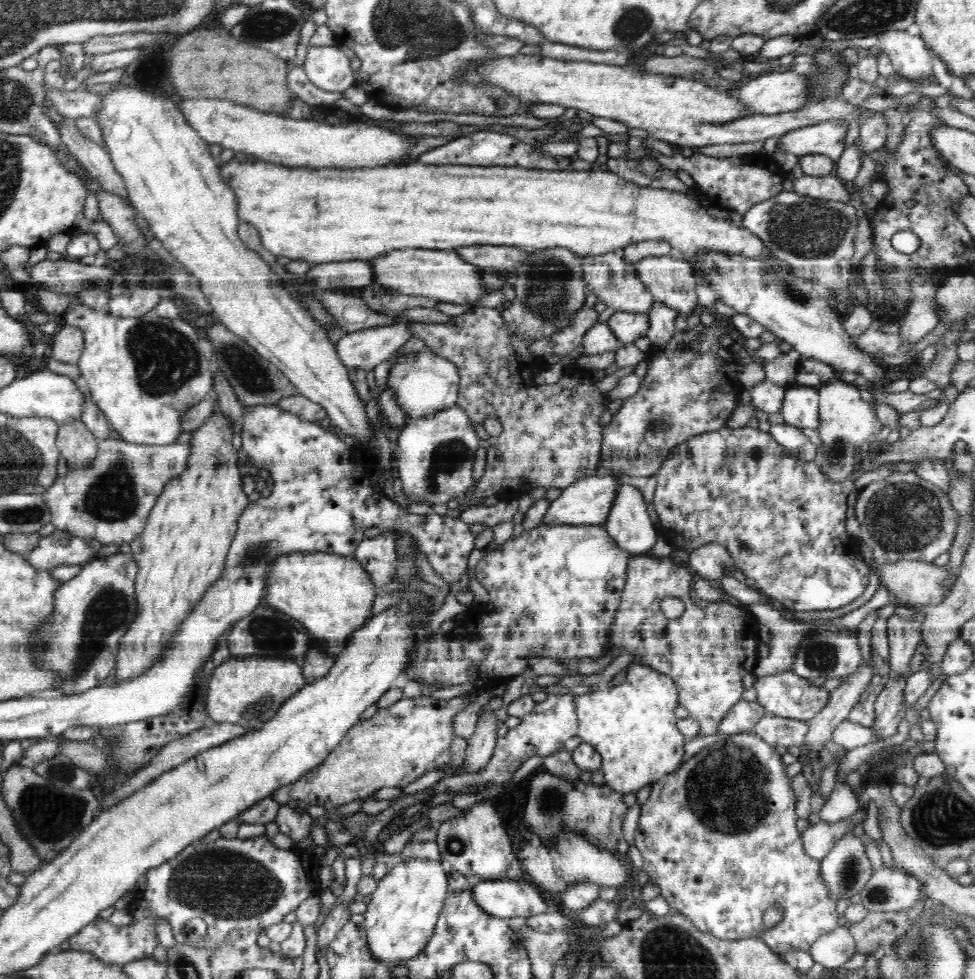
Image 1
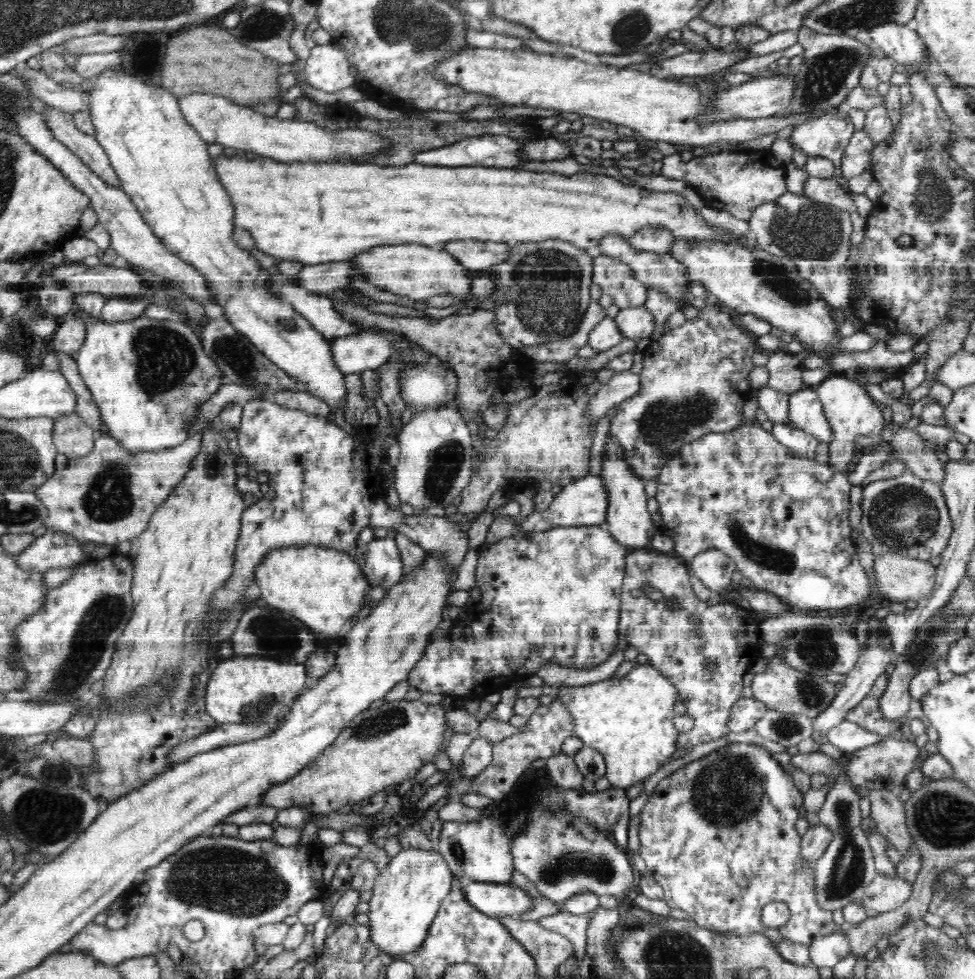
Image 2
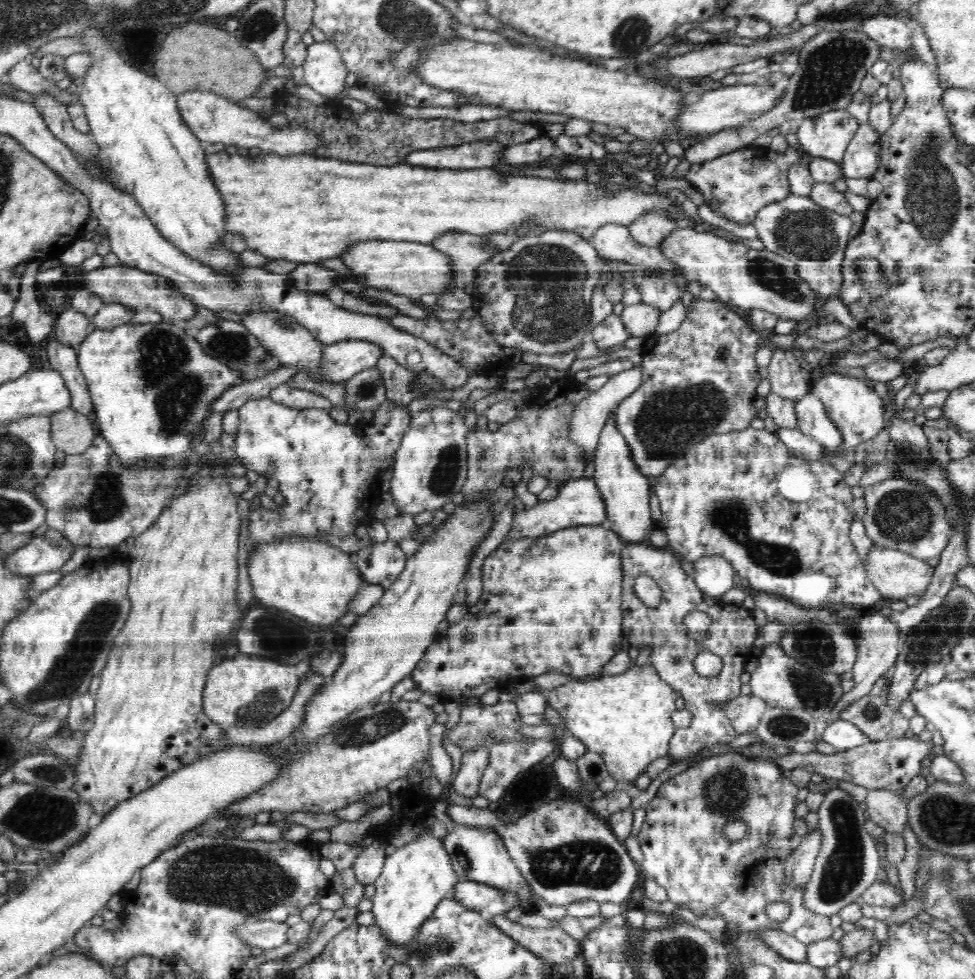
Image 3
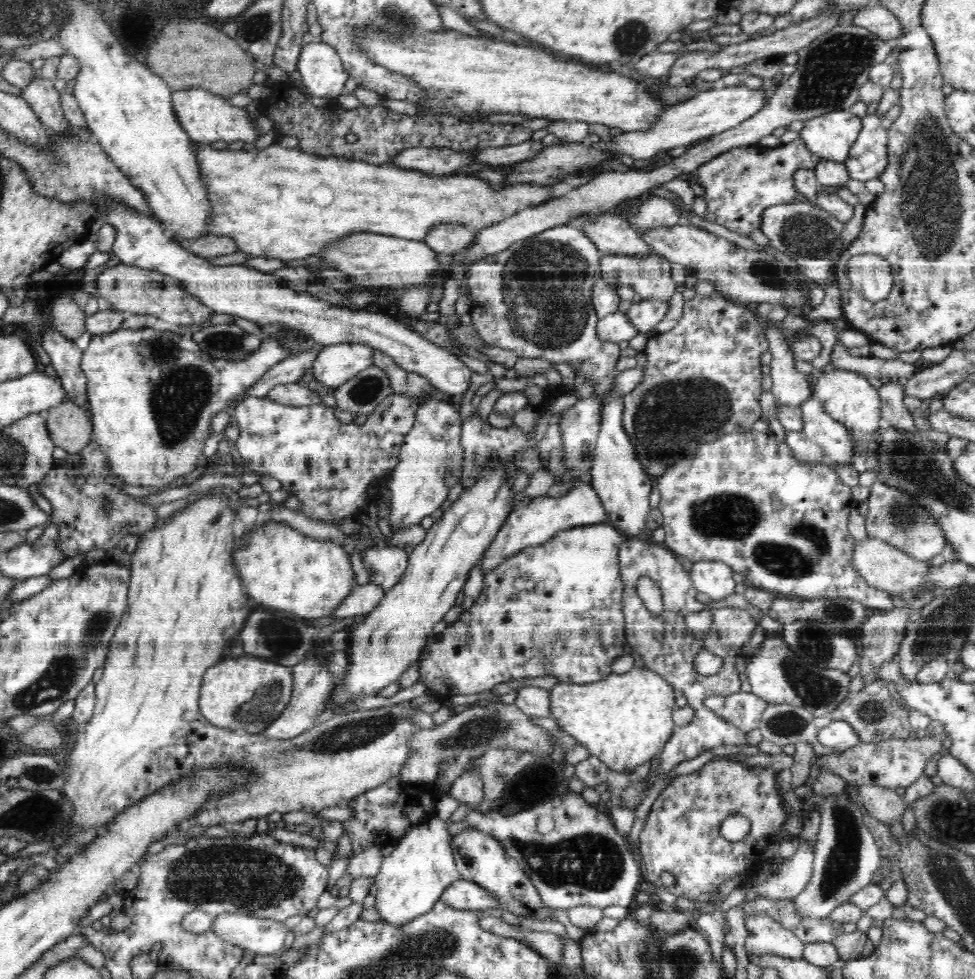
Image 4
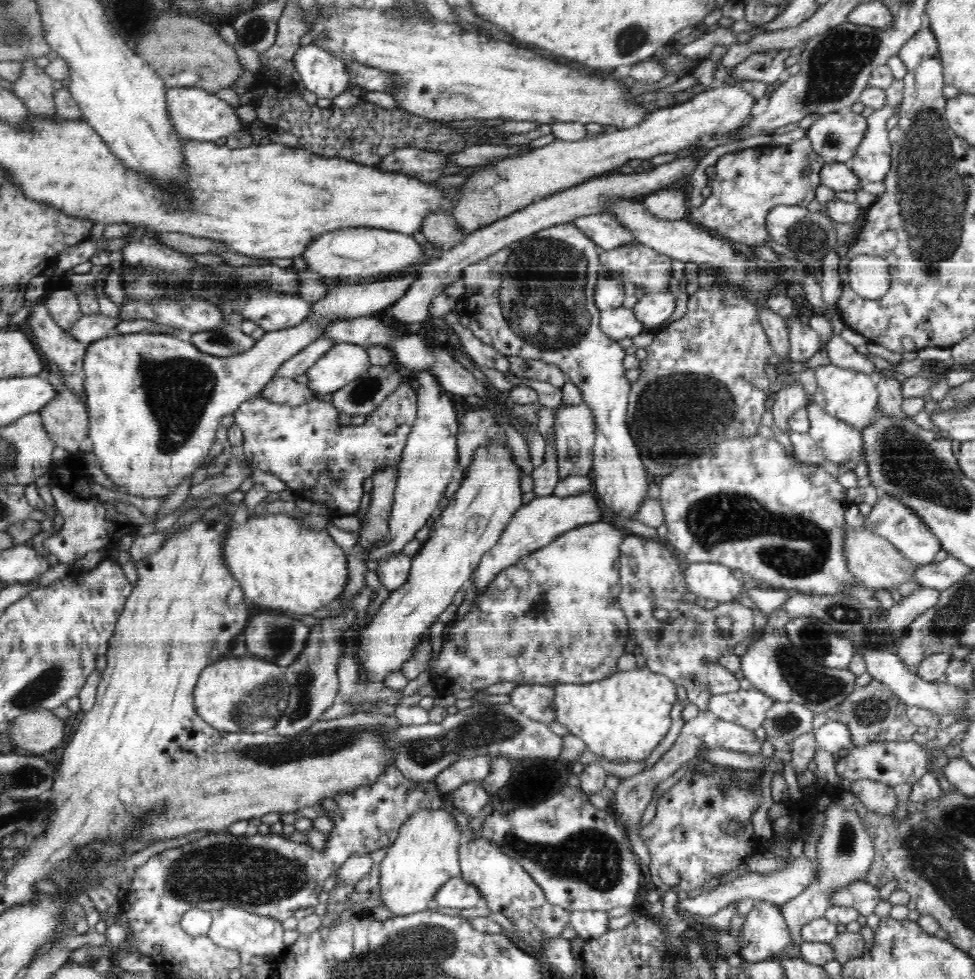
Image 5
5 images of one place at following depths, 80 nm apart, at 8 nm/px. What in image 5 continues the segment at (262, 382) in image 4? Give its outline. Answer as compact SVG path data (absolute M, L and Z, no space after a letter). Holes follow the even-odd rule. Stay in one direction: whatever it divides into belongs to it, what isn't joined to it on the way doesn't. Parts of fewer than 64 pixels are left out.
M318 338L303 348L298 354L291 356L290 359L284 361L280 368L275 372L273 378L290 378L294 379L300 374L306 374L310 367L322 356L330 350L336 343L329 338Z

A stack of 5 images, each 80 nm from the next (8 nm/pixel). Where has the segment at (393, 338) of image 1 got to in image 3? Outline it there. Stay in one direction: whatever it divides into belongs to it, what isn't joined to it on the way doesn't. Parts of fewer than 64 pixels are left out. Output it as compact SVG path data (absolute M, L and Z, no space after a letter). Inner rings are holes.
M347 340L325 345L322 348L322 358L320 358L320 373L324 380L330 383L344 383L358 372L376 367L378 358L382 355L384 351L380 345L366 340Z

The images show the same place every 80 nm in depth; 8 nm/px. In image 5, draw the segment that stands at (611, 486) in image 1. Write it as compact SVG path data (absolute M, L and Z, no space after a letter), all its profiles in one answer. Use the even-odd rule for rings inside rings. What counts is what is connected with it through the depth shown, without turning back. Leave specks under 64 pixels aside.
M590 493L566 497L553 495L536 497L532 502L520 506L500 535L498 542L481 559L478 569L472 574L471 581L476 583L476 589L478 589L476 596L479 597L488 583L496 578L496 574L504 571L504 568L512 567L524 556L550 544L558 535L564 535L573 528L600 521L601 516L602 510L597 504L597 498Z

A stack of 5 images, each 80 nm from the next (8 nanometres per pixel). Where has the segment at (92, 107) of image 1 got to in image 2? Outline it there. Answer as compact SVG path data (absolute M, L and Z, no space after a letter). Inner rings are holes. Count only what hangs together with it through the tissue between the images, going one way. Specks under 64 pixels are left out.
M24 63L15 68L14 72L18 78L27 82L34 96L44 101L47 106L71 115L90 108L90 95L87 92L78 92L76 89L64 90L61 84L50 80L42 69L30 68Z

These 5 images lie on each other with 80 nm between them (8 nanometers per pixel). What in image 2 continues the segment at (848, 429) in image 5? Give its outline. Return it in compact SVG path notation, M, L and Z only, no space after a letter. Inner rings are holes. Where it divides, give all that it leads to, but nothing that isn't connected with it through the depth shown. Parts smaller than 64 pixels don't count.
M806 387L789 394L790 424L820 442L832 442L832 426L824 416L823 406L814 388Z

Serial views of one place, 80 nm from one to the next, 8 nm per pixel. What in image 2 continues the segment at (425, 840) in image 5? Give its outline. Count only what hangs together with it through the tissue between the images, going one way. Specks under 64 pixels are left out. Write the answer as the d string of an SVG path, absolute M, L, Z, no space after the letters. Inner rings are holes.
M402 849L376 877L368 910L370 939L384 954L398 956L418 950L452 886L453 872L437 850Z

